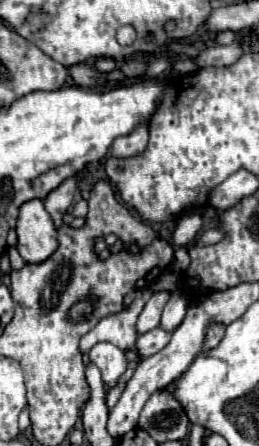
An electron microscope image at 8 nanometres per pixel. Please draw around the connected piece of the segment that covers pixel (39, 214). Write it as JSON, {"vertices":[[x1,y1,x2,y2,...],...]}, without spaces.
{"vertices":[[34,198,20,206,20,216,16,222,18,242,16,248,28,264,44,262,58,248,58,232,48,216,42,200]]}

